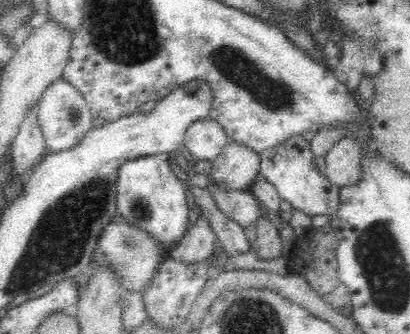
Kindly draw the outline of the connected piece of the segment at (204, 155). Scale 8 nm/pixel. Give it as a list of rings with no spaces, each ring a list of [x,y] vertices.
[[[208,116],[190,124],[183,137],[182,149],[195,162],[212,162],[227,143],[224,129]]]

